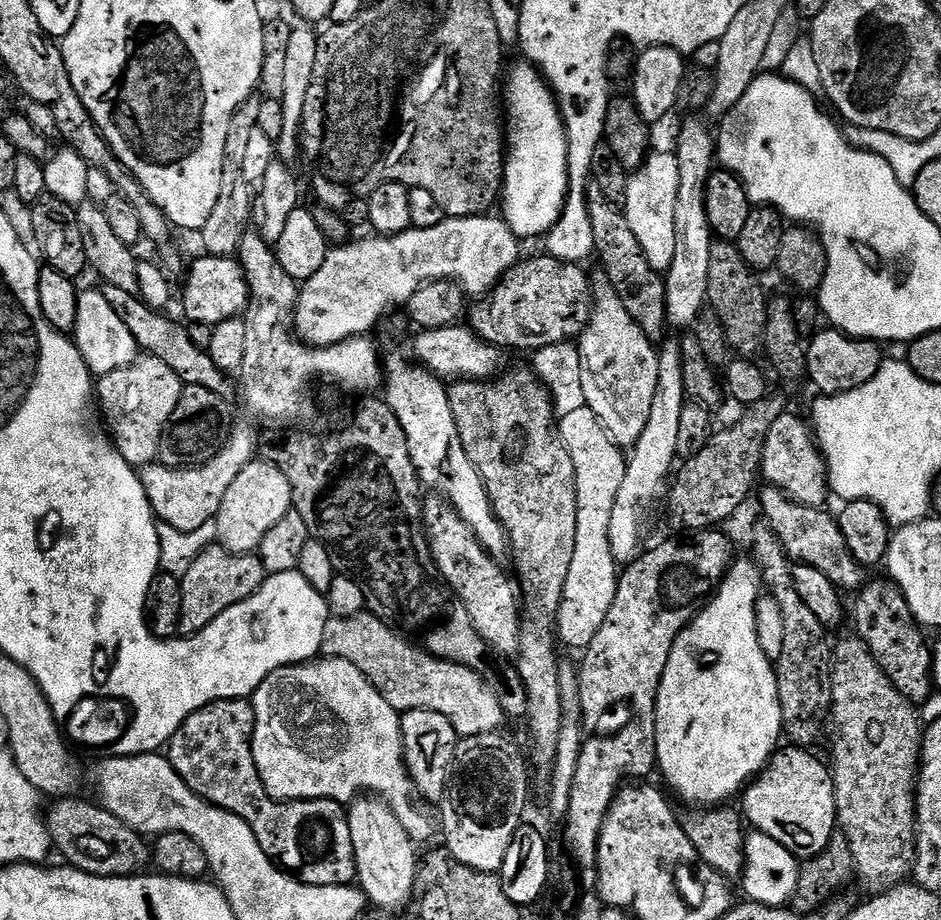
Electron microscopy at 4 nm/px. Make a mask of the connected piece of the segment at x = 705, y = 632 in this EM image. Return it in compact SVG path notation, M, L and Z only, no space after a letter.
M737 559L718 587L713 591L710 599L692 617L692 621L676 635L674 646L670 650L670 658L666 662L664 672L660 676L660 689L656 695L656 768L664 775L664 780L692 806L720 806L732 795L739 793L749 782L756 779L763 770L764 765L772 759L777 751L785 725L782 714L782 706L779 705L778 682L775 681L774 670L771 662L766 658L762 646L758 646L758 634L756 633L756 599L762 594L762 583L759 569L751 559Z

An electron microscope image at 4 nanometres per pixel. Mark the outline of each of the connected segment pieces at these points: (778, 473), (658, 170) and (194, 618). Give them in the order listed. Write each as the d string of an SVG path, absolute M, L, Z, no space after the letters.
M788 410L770 426L761 452L759 471L771 487L782 490L790 499L811 508L824 508L830 500L828 465L816 443L813 429L805 421L804 424L792 410Z
M653 151L645 157L644 163L629 175L628 189L624 195L622 211L628 219L630 230L634 230L634 238L638 238L638 244L642 246L651 268L659 272L668 270L674 256L674 202L679 177L675 151Z
M209 546L194 558L190 570L180 581L182 586L182 618L179 635L195 637L214 618L218 618L230 606L250 598L262 587L266 573L259 555L247 552L231 552L219 546Z

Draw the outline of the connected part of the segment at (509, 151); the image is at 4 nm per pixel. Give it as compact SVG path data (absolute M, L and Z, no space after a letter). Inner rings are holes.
M519 62L512 69L509 67L506 72L506 84L508 80L508 89L503 89L502 104L506 109L506 159L504 161L504 178L502 181L502 208L504 204L504 212L502 219L508 224L508 232L519 238L525 236L543 237L556 224L558 218L564 209L564 199L568 196L568 143L566 142L566 132L564 130L564 119L560 116L560 107L556 105L556 97L552 95L552 89L546 83L540 71L532 64L527 62Z

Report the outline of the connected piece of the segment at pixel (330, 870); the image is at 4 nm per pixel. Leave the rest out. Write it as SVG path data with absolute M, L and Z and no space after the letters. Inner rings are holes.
M247 699L217 700L205 703L202 710L190 714L177 730L166 748L166 755L174 770L204 800L227 812L238 814L254 831L255 838L268 857L275 860L297 880L314 886L351 885L356 877L354 847L343 803L332 799L281 801L267 794L254 762L252 737L256 729L256 711Z

